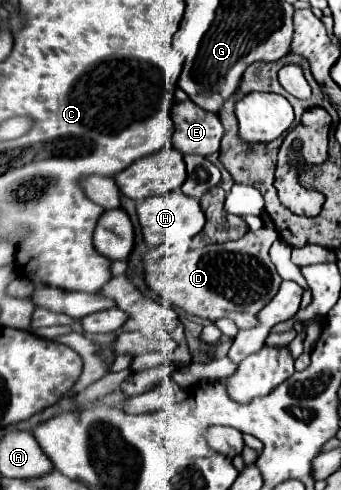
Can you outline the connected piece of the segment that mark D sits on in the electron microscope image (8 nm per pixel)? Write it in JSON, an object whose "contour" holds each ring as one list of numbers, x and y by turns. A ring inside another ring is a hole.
{"contour":[[264,226,258,233,246,233,242,239,230,243,206,245,188,253,168,255,146,267,146,283,164,301,190,315,210,321,230,317,238,329,254,327,256,313,278,293,280,287,280,277,268,257,268,249,278,236,274,228]]}

